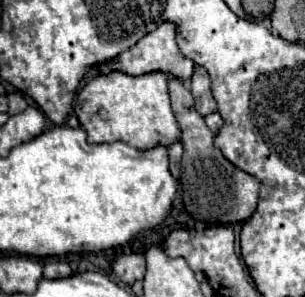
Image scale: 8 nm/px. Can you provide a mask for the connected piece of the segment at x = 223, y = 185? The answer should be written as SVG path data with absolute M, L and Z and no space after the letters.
M176 77L168 79L168 93L172 99L172 111L182 131L180 141L184 145L184 155L182 155L180 181L182 181L182 193L184 193L182 199L188 213L198 221L206 221L214 225L248 221L258 205L260 181L240 171L232 163L228 163L224 155L220 153L220 149L214 147L214 133L206 127L204 117L196 113L192 93L180 79Z

